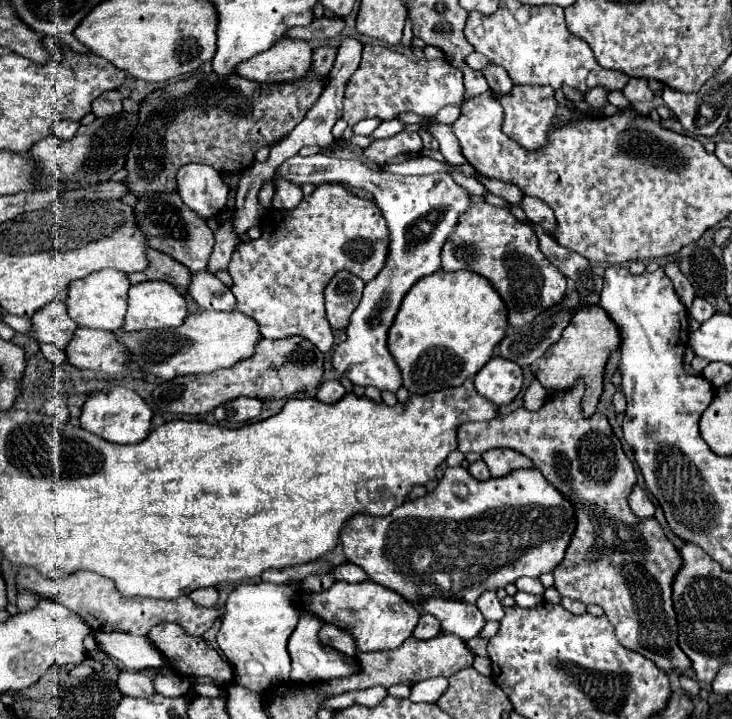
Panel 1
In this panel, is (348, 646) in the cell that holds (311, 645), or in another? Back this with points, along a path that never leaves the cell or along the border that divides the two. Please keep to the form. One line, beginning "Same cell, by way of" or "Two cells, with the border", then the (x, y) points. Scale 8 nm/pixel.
Two cells, with the border (324, 623), (320, 631), (320, 639), (323, 641), (323, 644), (331, 646), (331, 648), (335, 648), (335, 650), (342, 652), (345, 656), (355, 658)

